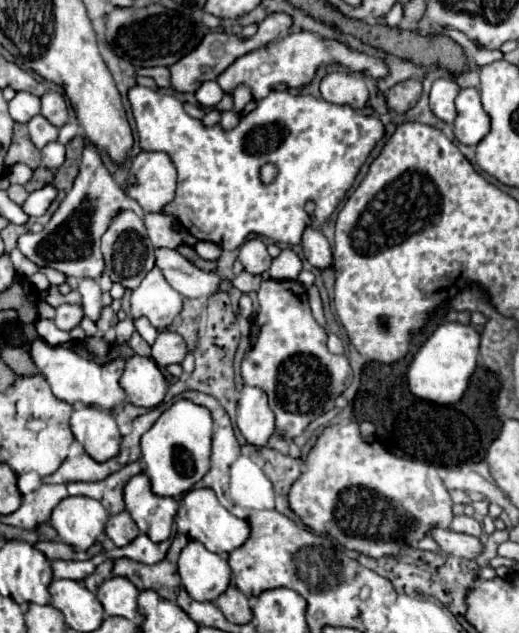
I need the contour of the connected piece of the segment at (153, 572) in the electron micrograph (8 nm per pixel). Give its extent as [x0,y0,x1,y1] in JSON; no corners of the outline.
[112,534,186,602]

